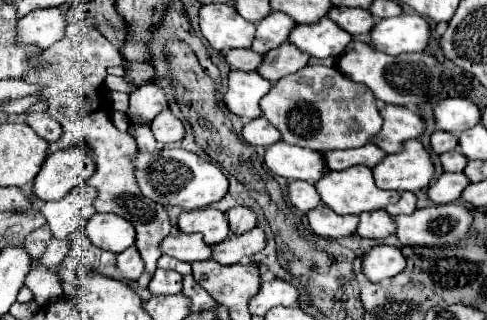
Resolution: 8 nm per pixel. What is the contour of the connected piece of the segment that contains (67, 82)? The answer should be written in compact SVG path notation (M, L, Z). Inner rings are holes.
M82 21L68 23L66 35L46 51L38 55L38 65L30 69L22 81L40 85L42 89L36 93L42 103L48 105L48 115L62 125L62 135L56 143L52 143L50 153L60 149L68 149L80 141L86 141L92 161L96 165L96 173L86 181L90 187L98 191L94 199L94 207L100 213L116 213L128 219L136 229L136 247L140 251L142 261L146 263L146 273L154 275L156 261L162 255L160 243L170 233L172 225L168 221L166 209L150 199L146 199L134 179L134 165L128 161L128 155L134 155L136 141L128 133L120 133L110 117L110 99L102 97L102 85L106 79L108 67L122 65L122 55L110 45L110 41L94 27L84 25Z

